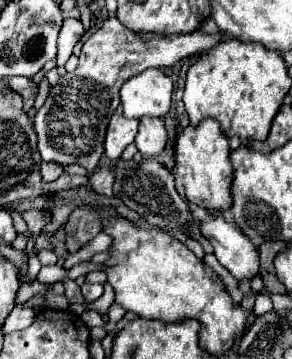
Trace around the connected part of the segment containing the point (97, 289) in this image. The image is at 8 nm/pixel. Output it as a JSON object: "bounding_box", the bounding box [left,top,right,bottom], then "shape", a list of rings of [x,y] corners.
{"bounding_box":[82,284,104,302],"shape":[[[82,284],[82,296],[86,298],[86,302],[94,302],[96,298],[100,298],[104,292],[102,284]]]}

